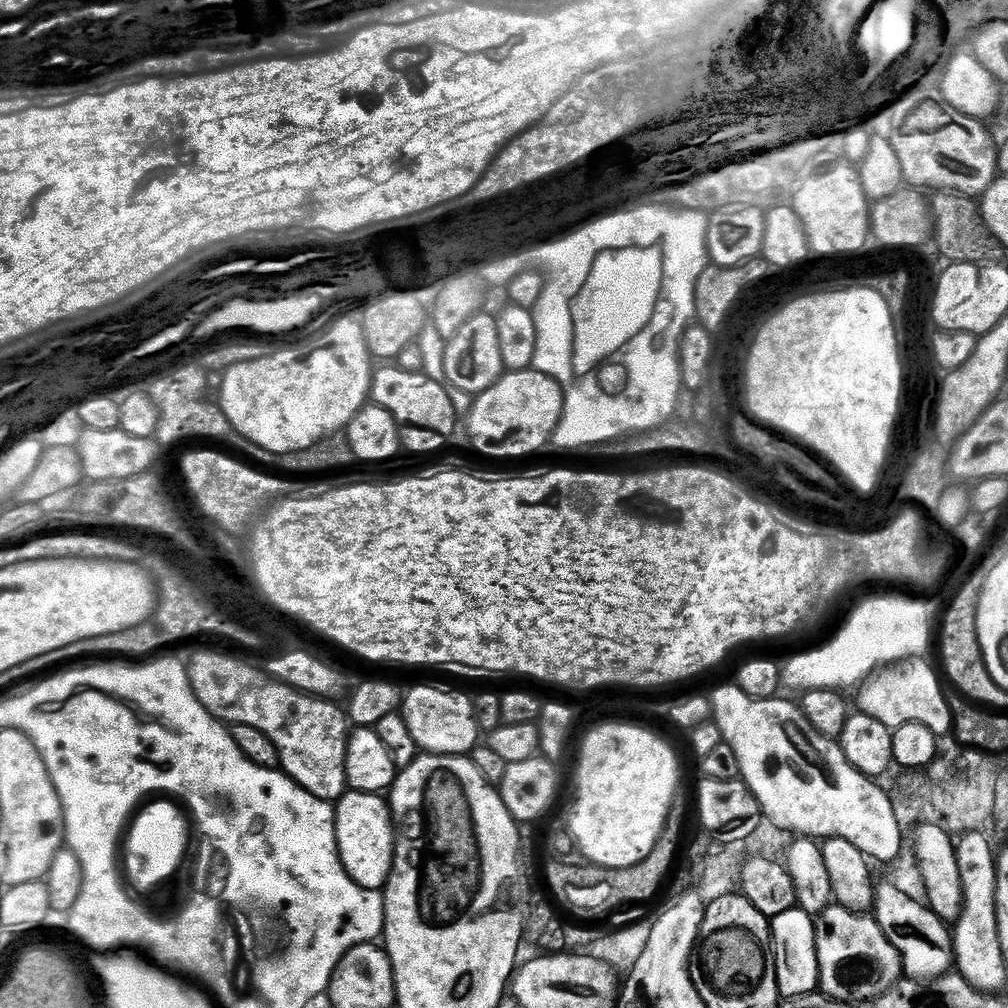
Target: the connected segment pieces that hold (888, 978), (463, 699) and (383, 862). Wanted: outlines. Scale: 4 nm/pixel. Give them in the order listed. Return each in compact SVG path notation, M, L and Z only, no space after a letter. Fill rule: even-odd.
M829 906L823 913L815 917L816 954L820 971L819 991L830 1000L841 1000L845 1006L854 1006L863 1000L878 998L886 990L890 990L902 979L900 955L894 946L882 934L875 919L868 914L857 914L839 906Z
M420 684L405 691L402 715L417 749L434 756L468 756L482 740L472 701L473 697L464 692L447 692L432 684Z
M345 791L344 795L334 804L336 810L336 841L342 858L342 866L348 876L363 888L383 889L388 883L388 875L392 872L392 857L396 854L396 837L392 809L383 795L374 792Z

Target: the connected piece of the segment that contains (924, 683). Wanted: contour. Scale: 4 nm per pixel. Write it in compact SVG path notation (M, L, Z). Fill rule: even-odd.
M905 658L883 665L871 673L863 681L868 692L876 694L876 712L888 712L890 729L897 728L910 722L918 722L922 726L930 726L930 730L937 738L947 737L952 731L952 710L949 697L944 697L940 689L941 677L937 669L917 658ZM936 672L937 676L936 677ZM940 679L940 680L939 680Z

